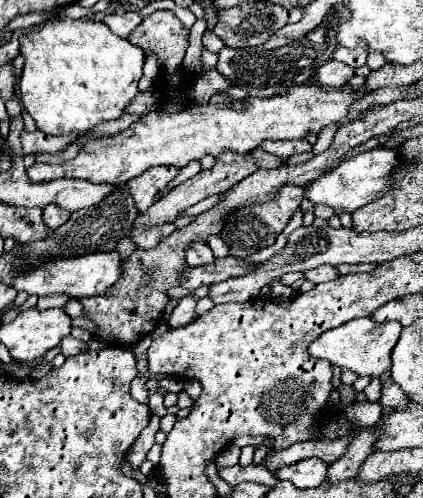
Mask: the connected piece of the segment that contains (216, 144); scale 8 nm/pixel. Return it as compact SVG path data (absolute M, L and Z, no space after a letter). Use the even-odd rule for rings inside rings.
M299 86L295 90L289 90L287 96L275 96L275 98L249 98L249 100L233 100L225 92L215 94L207 104L203 106L189 106L177 114L167 114L163 110L159 112L149 112L137 122L133 122L127 130L119 132L117 136L111 138L97 138L91 140L83 146L83 150L69 162L63 162L59 166L51 164L39 164L35 162L31 168L27 168L27 176L31 182L49 182L57 178L81 178L89 182L107 182L115 186L123 186L127 180L143 174L145 170L153 166L177 166L183 168L191 160L201 160L205 154L219 156L225 150L231 150L235 154L247 154L253 148L257 148L263 140L295 140L303 138L307 132L319 132L331 122L337 122L339 126L357 120L357 114L351 114L349 108L355 100L361 96L355 96L355 90L337 90L337 88L323 88L323 86Z

